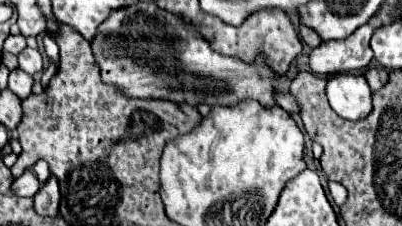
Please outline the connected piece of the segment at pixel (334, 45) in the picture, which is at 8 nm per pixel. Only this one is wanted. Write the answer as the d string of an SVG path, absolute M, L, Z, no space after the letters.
M365 23L341 41L323 41L309 55L311 71L319 75L331 75L365 67L373 59L373 51L369 47L371 35L373 29Z

